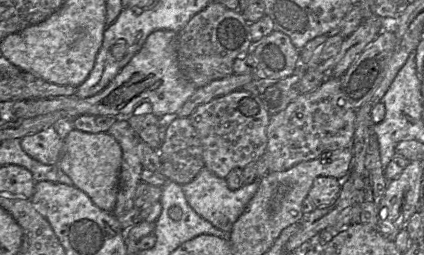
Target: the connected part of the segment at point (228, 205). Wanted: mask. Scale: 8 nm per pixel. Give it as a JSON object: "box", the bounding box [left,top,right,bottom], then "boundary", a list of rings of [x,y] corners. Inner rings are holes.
{"box":[181,166,259,233],"boundary":[[[204,166],[191,182],[181,186],[187,202],[198,215],[221,231],[230,233],[233,224],[242,215],[257,192],[259,182],[254,181],[251,184],[243,185],[239,189],[231,190],[225,178],[216,176]]]}

